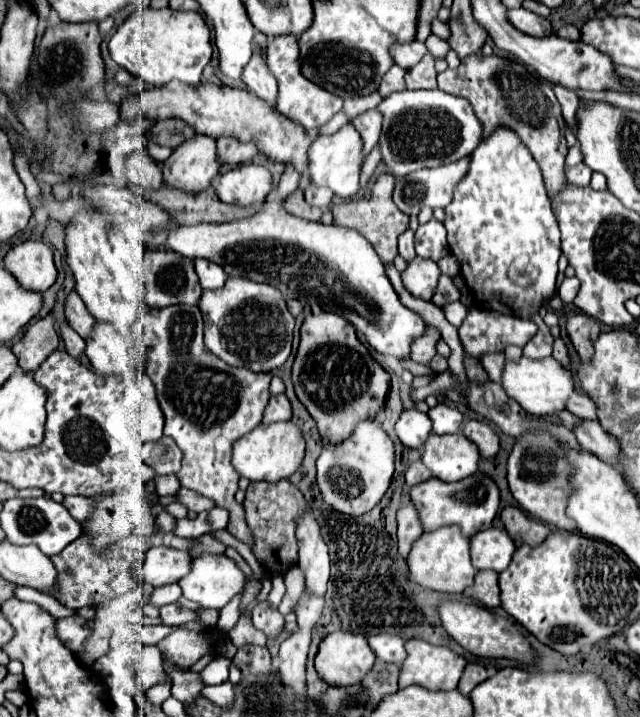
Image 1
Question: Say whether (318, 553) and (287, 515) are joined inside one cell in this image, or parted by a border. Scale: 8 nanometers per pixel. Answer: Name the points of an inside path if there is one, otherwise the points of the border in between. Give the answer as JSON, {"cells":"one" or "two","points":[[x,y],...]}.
{"cells":"two","points":[[297,568],[299,547],[296,539],[296,529],[298,519],[309,508]]}

